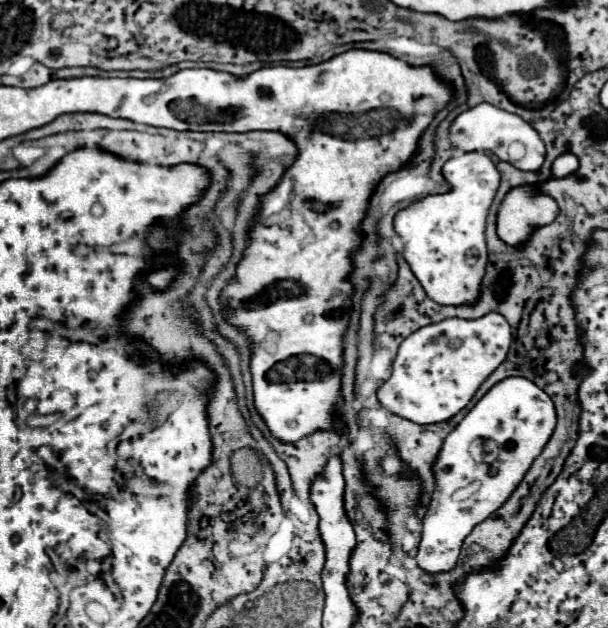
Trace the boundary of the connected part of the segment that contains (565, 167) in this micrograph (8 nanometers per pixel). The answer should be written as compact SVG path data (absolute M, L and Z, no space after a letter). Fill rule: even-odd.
M570 152L559 156L552 165L552 176L554 178L563 178L574 174L579 166L579 160Z

